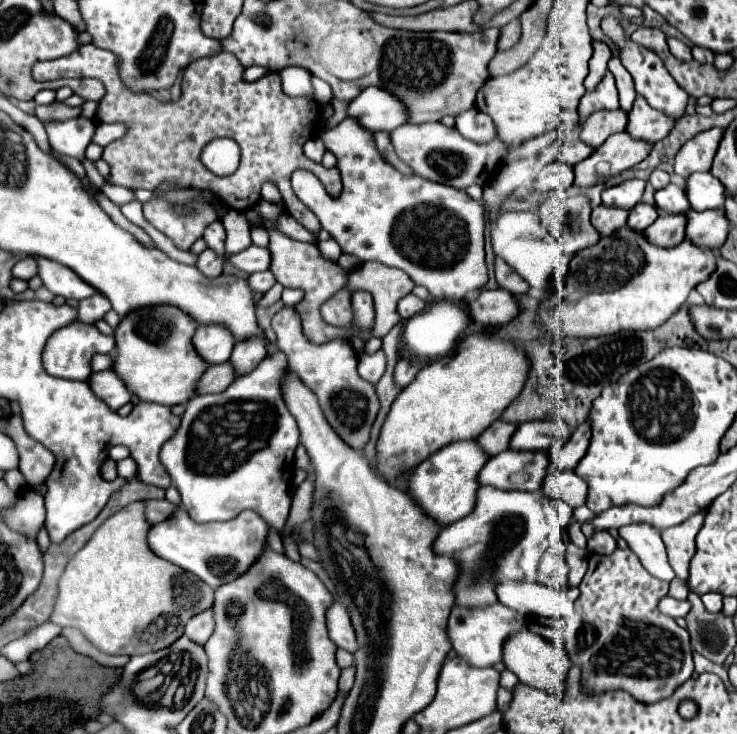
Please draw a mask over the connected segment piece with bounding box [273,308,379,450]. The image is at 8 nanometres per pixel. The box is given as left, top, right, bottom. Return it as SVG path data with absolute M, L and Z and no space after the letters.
M293 308L277 312L273 328L277 334L277 346L287 354L291 370L297 372L301 382L319 398L319 406L331 428L347 446L361 450L369 442L369 432L379 412L379 398L375 394L375 386L357 374L357 354L351 344L347 340L333 340L321 346L311 344L303 336L301 320Z

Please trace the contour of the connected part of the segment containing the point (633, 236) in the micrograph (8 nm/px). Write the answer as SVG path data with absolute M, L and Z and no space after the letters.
M619 228L611 236L601 236L601 240L579 252L569 264L565 300L555 302L555 296L543 300L539 308L539 322L543 330L555 330L561 336L573 338L595 338L615 334L619 330L651 330L661 326L669 316L673 316L687 300L689 292L713 274L717 268L717 250L701 248L685 238L673 248L661 248L651 244L643 232L633 232L633 228Z

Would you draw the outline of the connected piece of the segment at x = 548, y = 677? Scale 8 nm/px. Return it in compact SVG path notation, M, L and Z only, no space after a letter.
M523 628L505 642L503 662L505 662L507 670L517 674L517 678L523 684L529 684L531 688L537 688L537 690L543 690L543 692L549 692L549 694L555 694L559 700L565 698L567 672L571 670L573 664L571 664L563 646L557 646L557 644L529 632L527 628Z

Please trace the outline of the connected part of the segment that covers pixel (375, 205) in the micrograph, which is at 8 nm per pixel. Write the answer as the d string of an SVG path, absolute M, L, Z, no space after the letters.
M345 118L335 128L327 128L321 134L327 150L337 156L337 165L343 178L343 194L335 198L326 198L324 186L318 178L307 170L296 170L291 176L291 185L297 198L313 210L319 218L321 228L327 230L345 254L353 254L359 260L377 260L385 266L401 268L409 278L425 286L433 300L463 300L467 292L483 288L488 281L488 269L485 262L485 216L481 202L469 198L463 190L425 180L417 174L405 176L395 170L389 162L381 158L377 146L373 144L373 132L367 132L353 118Z

